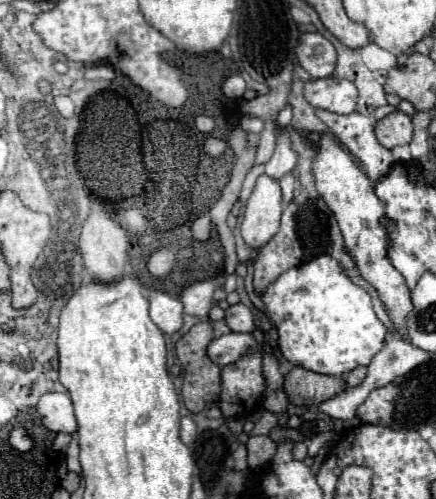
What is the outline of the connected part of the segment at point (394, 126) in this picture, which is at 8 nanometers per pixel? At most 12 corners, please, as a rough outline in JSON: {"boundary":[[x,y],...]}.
{"boundary":[[400,111],[374,125],[386,149],[408,145],[412,119]]}

